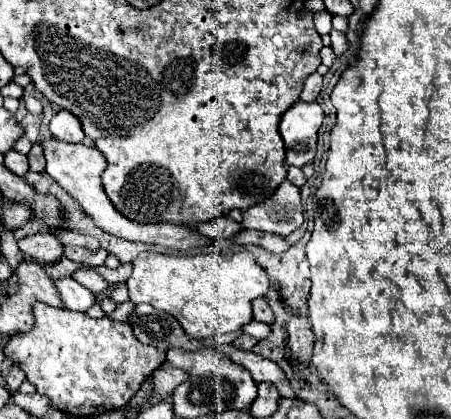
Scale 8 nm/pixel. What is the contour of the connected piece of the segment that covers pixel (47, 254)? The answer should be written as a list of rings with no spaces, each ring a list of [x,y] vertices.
[[[54,233],[22,237],[18,239],[18,247],[26,257],[34,257],[38,261],[56,261],[62,257],[62,243]]]

